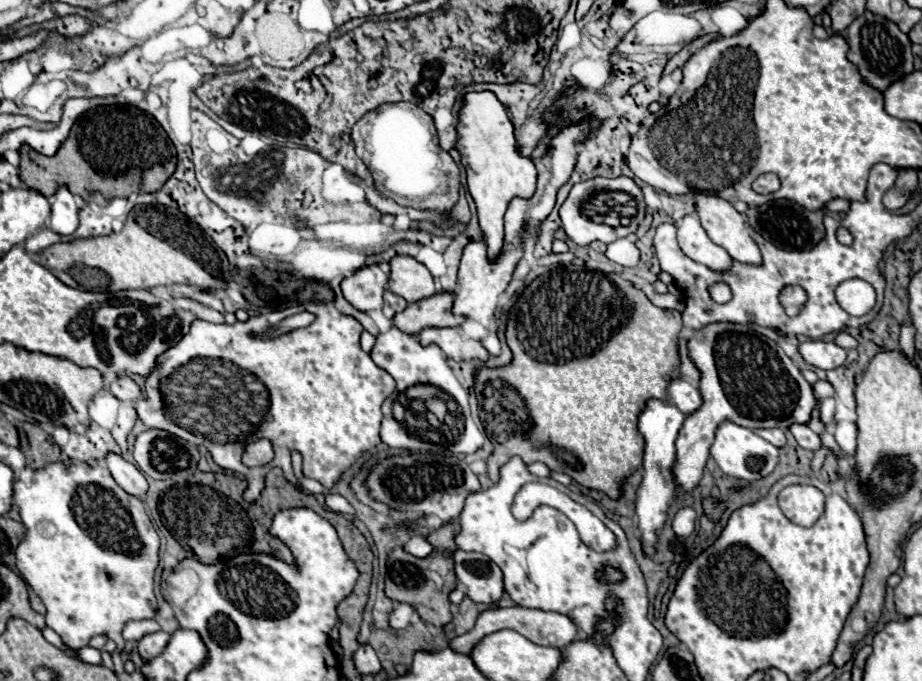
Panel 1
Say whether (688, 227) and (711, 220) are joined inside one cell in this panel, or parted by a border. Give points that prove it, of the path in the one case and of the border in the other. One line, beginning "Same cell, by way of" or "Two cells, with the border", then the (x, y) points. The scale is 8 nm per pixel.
Two cells, with the border (695, 212), (708, 237), (716, 245), (723, 247), (728, 252), (728, 255), (732, 257), (733, 261)

